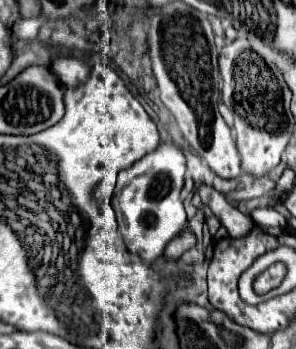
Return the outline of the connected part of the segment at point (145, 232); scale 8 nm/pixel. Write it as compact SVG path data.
M173 142L159 144L159 148L141 158L137 166L125 168L117 176L113 204L117 206L119 230L127 242L127 248L139 254L145 262L153 262L159 254L163 254L167 242L177 236L187 224L181 202L183 176L185 156Z

